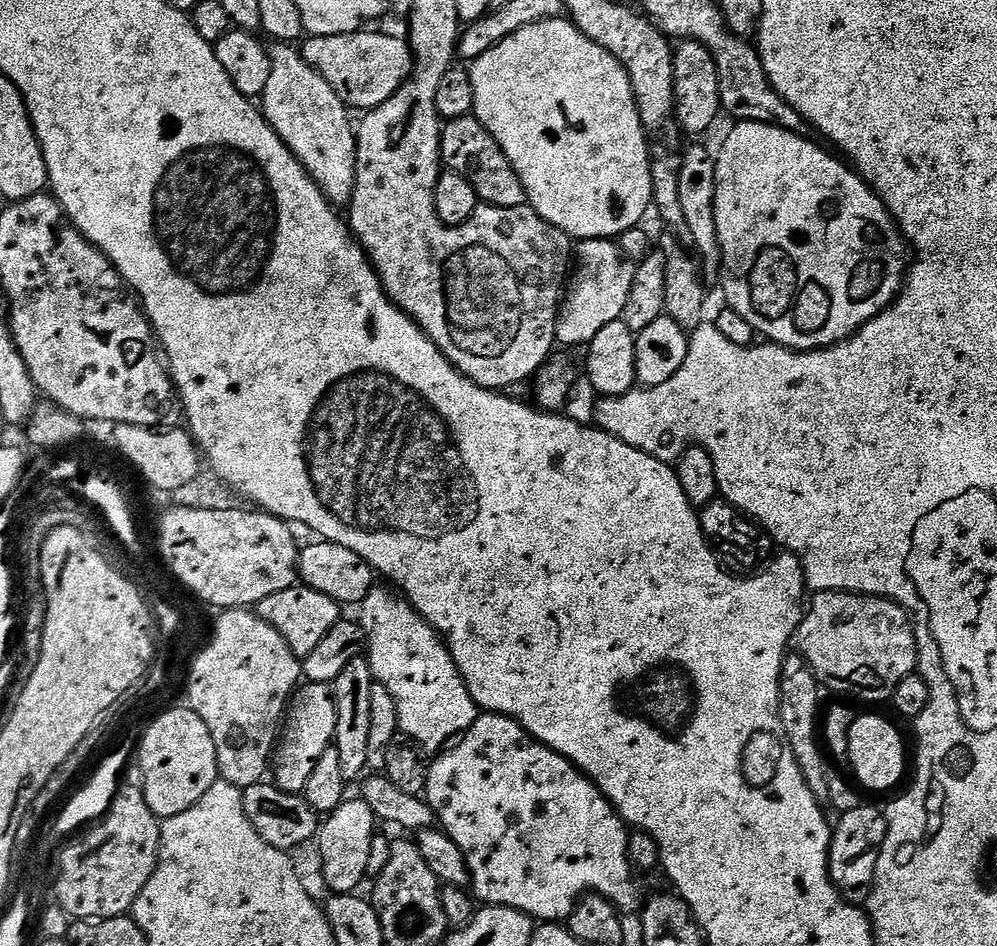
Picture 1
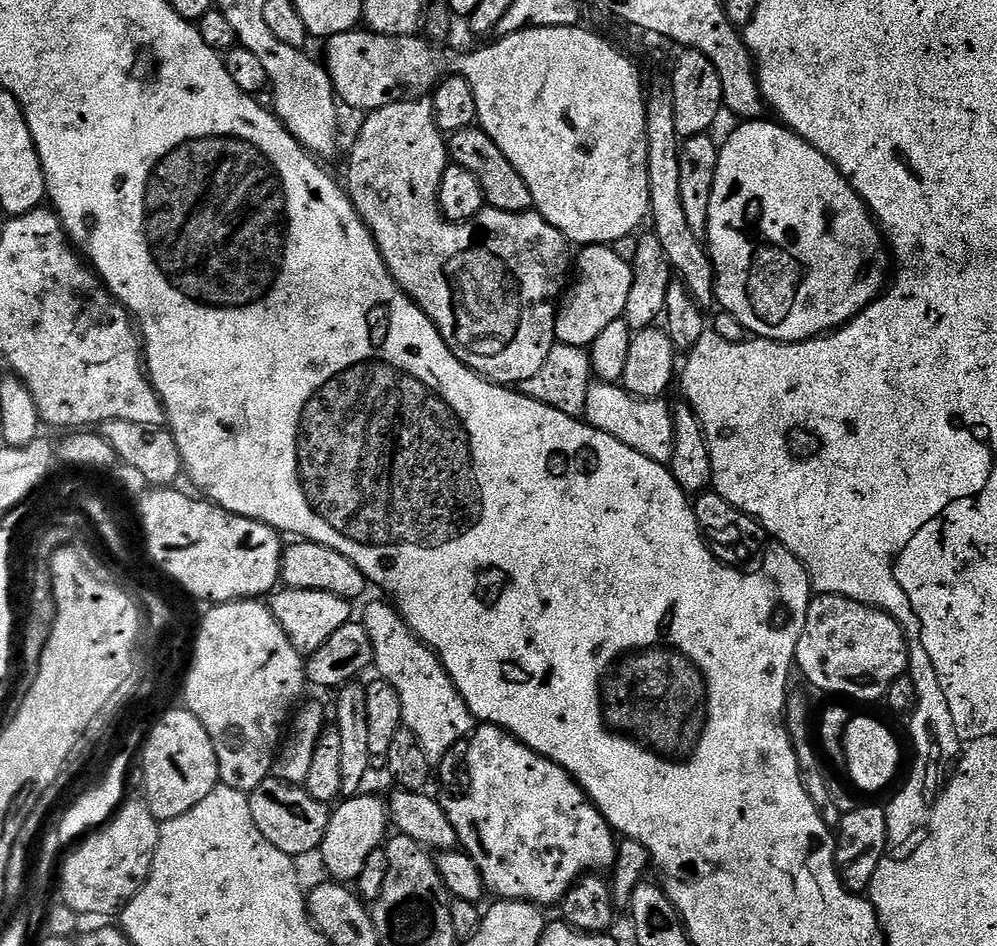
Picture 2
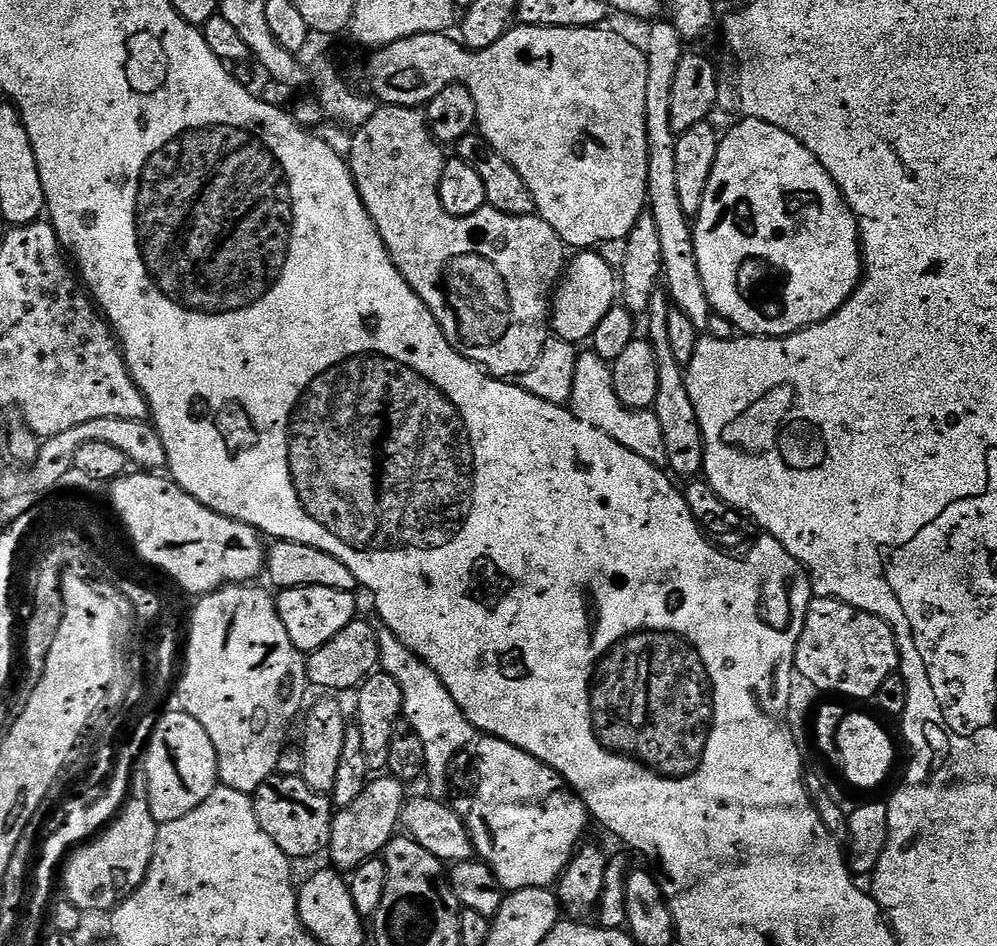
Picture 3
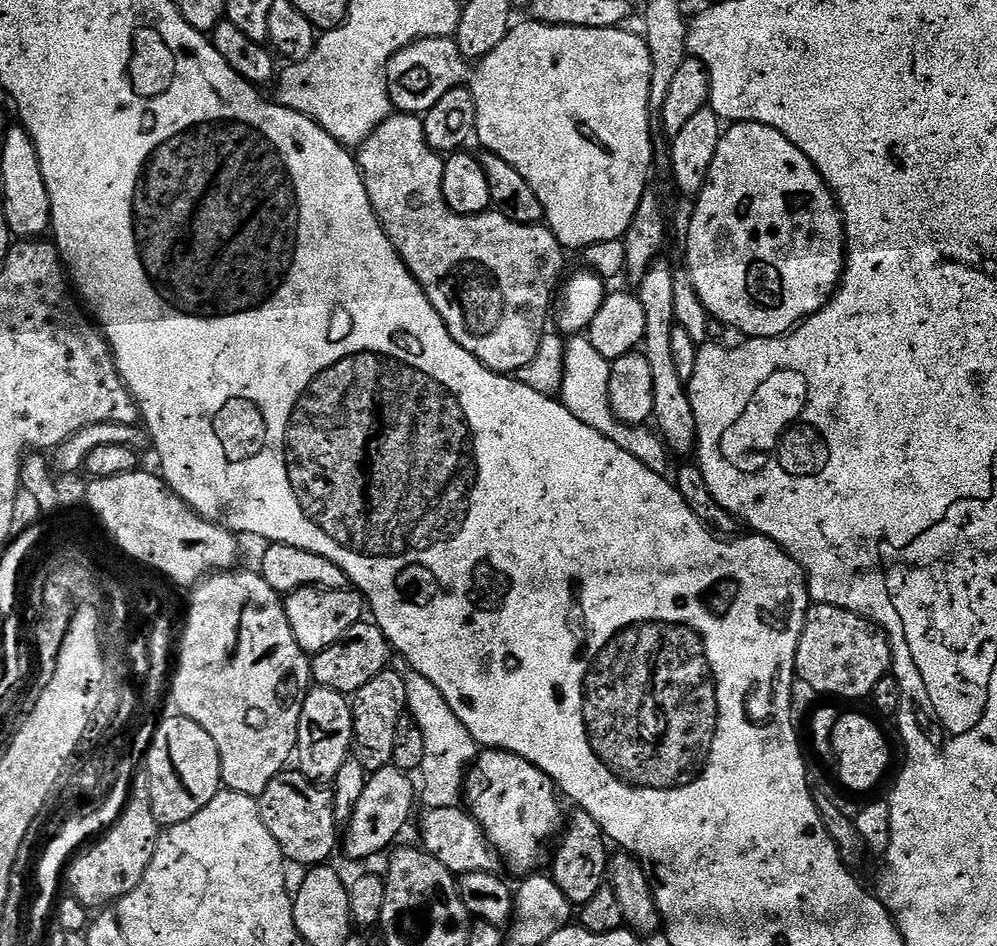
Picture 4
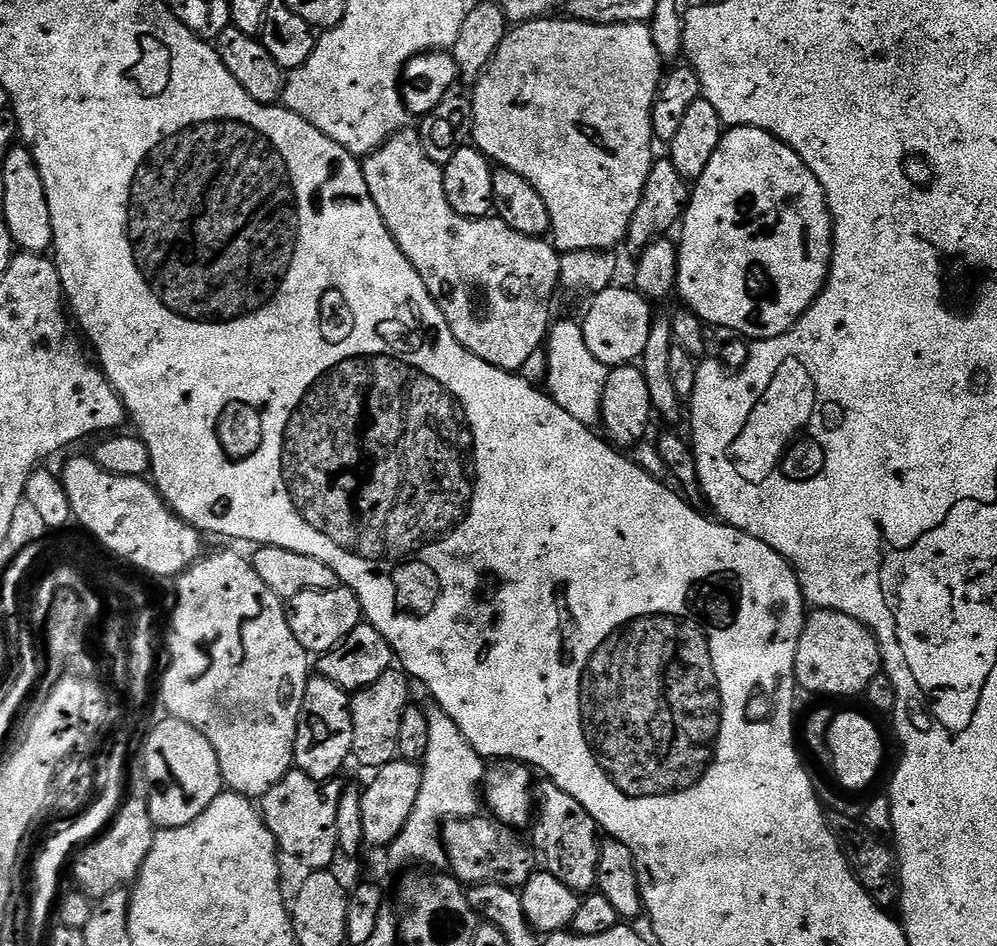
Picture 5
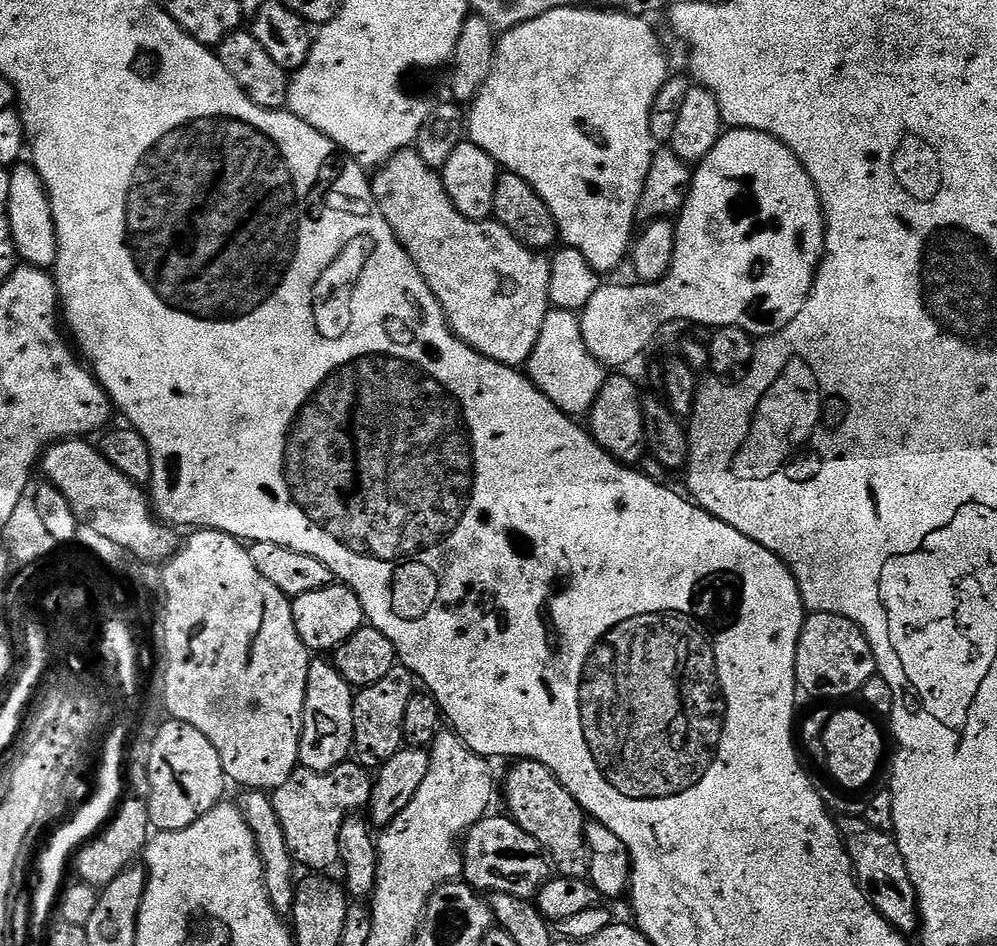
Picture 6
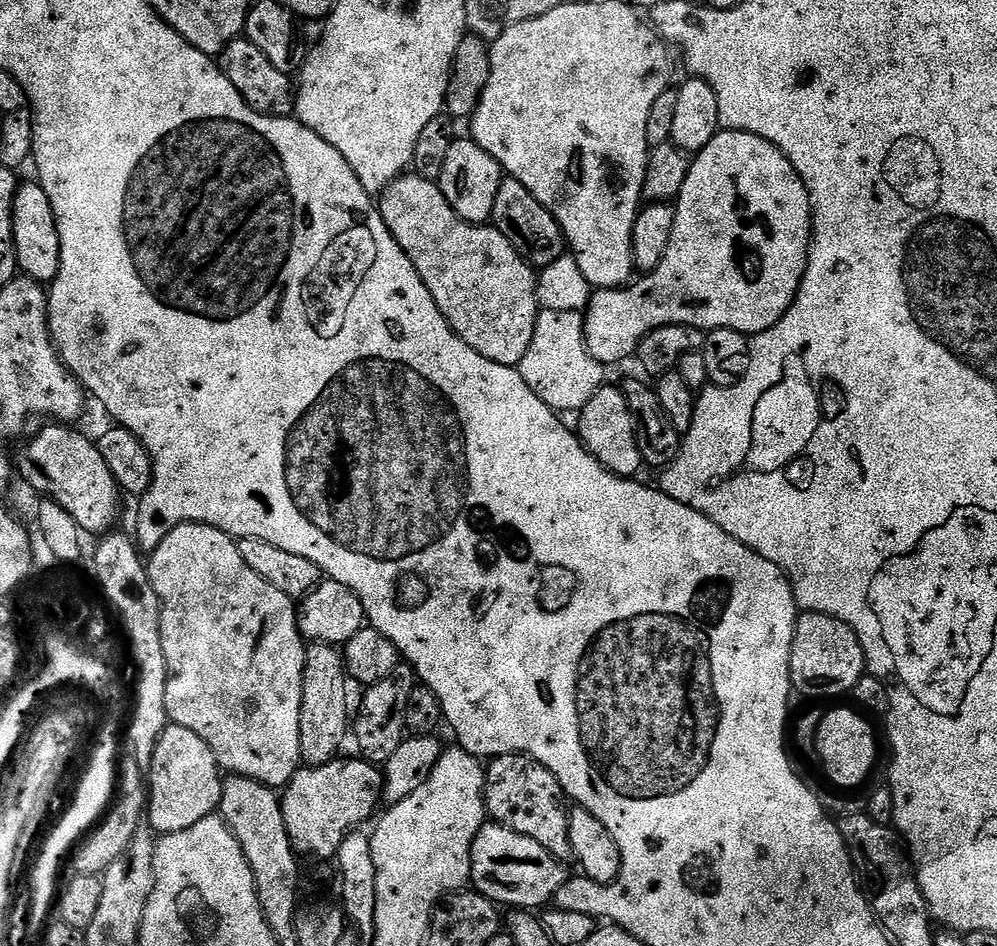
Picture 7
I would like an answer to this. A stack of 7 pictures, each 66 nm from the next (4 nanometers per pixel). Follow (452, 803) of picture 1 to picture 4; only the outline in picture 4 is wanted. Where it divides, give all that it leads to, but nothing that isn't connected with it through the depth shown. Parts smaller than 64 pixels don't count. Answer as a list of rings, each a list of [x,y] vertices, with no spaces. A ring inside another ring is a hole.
[[[501,748],[481,751],[468,770],[463,799],[467,811],[480,823],[486,838],[516,878],[535,873],[543,860],[545,863],[544,843],[562,828],[562,796],[555,782],[538,766],[513,752],[503,752]]]

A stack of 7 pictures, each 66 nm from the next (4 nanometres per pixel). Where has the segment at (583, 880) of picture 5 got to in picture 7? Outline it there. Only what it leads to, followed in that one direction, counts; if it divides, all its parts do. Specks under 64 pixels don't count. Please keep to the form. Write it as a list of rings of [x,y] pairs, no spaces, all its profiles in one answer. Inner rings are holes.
[[[513,754],[495,757],[484,774],[484,811],[495,823],[534,838],[558,862],[573,859],[568,825],[569,805],[558,778],[533,756]]]

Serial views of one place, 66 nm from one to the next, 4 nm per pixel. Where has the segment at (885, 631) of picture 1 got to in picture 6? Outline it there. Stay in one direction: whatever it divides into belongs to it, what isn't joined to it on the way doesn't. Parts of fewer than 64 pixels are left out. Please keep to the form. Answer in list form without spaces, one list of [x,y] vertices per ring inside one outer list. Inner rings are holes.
[[[808,612],[807,615],[805,615],[804,625],[800,631],[800,637],[798,638],[798,650],[796,651],[796,682],[801,693],[809,692],[812,696],[855,697],[862,690],[862,686],[866,686],[866,682],[870,682],[870,678],[875,675],[877,675],[876,659],[872,653],[870,642],[866,642],[862,630],[854,622],[850,622],[850,618],[842,618],[838,614],[830,614],[829,612]]]

